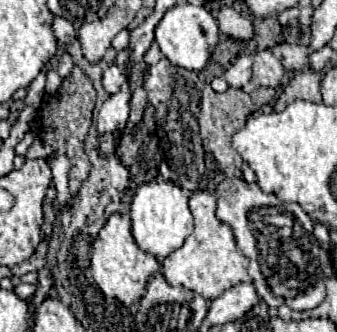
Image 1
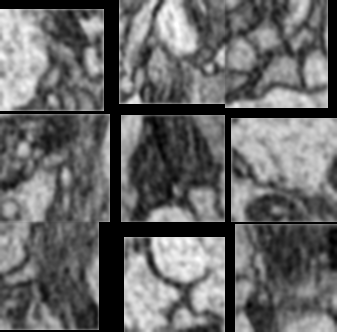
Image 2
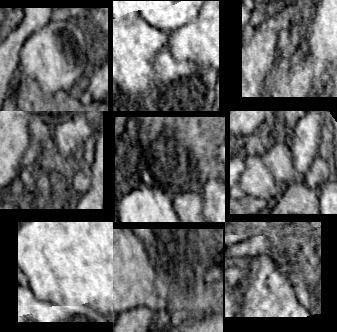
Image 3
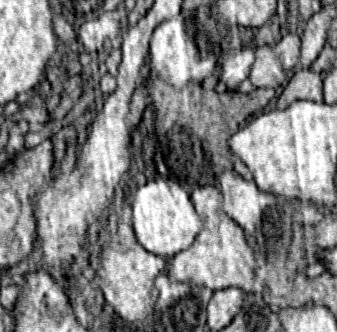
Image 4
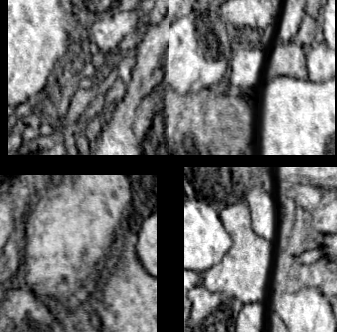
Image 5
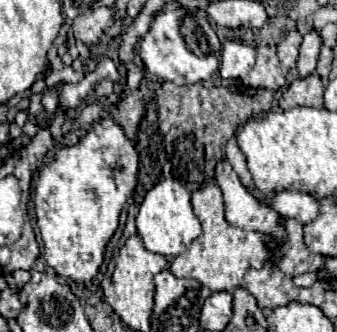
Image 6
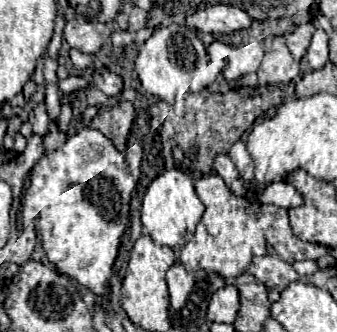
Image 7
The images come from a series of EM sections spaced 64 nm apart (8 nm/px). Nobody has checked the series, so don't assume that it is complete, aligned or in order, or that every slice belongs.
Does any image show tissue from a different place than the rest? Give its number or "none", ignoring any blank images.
none

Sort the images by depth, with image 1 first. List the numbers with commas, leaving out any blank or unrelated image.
1, 2, 3, 4, 5, 6, 7

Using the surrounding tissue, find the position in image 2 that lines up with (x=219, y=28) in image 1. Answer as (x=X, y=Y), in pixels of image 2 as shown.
(x=209, y=12)

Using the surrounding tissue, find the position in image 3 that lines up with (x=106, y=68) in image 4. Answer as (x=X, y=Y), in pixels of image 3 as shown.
(x=79, y=167)

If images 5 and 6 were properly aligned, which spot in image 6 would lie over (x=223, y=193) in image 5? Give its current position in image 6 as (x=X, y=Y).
(x=197, y=172)

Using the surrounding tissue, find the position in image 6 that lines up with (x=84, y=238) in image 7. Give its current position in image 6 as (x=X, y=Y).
(x=79, y=243)

